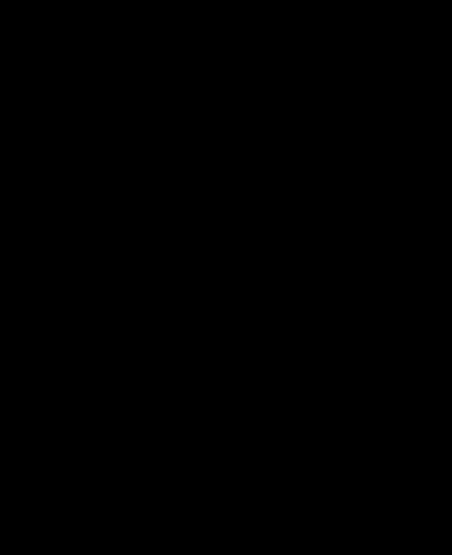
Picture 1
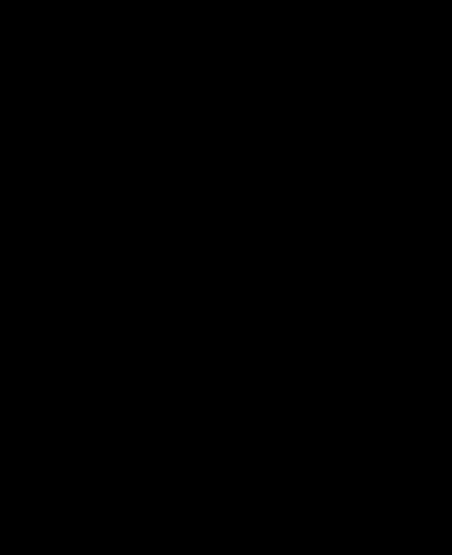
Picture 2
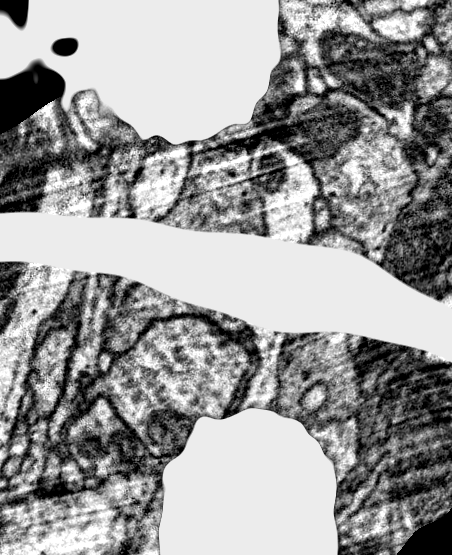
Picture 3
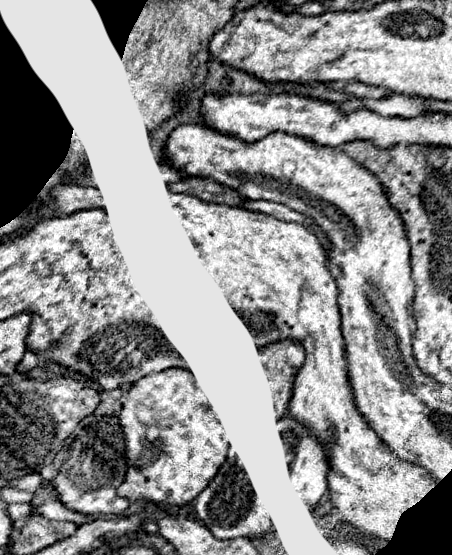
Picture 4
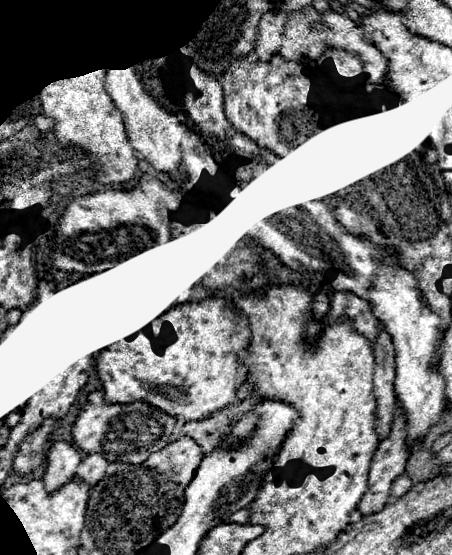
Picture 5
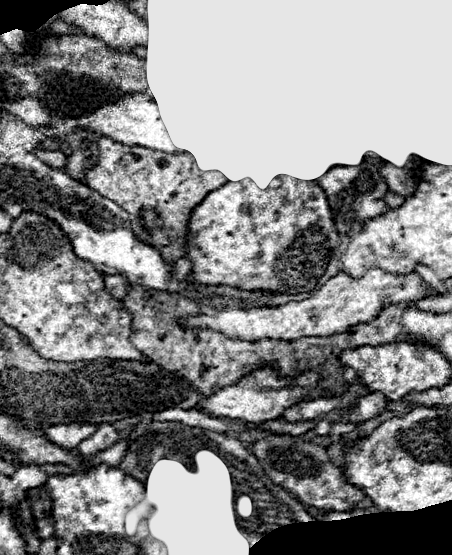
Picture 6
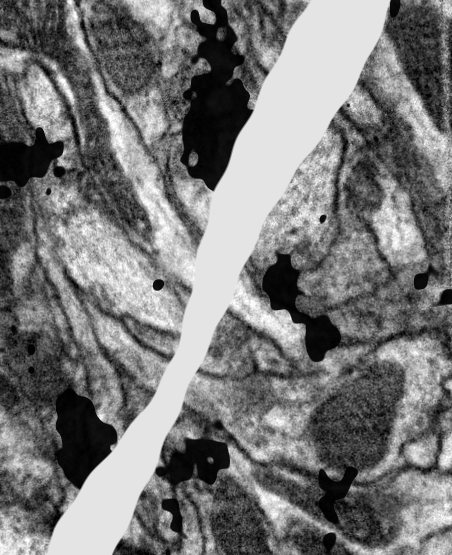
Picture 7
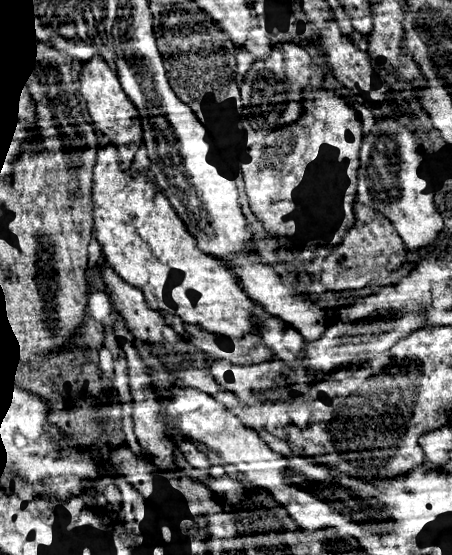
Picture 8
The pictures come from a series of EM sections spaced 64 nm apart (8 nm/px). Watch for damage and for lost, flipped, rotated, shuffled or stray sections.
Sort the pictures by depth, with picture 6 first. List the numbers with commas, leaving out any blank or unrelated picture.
6, 3, 7, 8, 5, 4

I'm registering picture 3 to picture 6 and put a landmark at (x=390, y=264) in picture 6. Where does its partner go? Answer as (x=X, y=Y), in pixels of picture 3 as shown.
(x=147, y=505)

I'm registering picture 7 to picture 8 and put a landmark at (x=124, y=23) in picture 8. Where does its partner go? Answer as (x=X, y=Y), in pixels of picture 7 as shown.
(x=55, y=22)

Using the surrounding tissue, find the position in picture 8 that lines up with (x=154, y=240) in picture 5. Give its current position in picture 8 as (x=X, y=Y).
(x=375, y=200)

